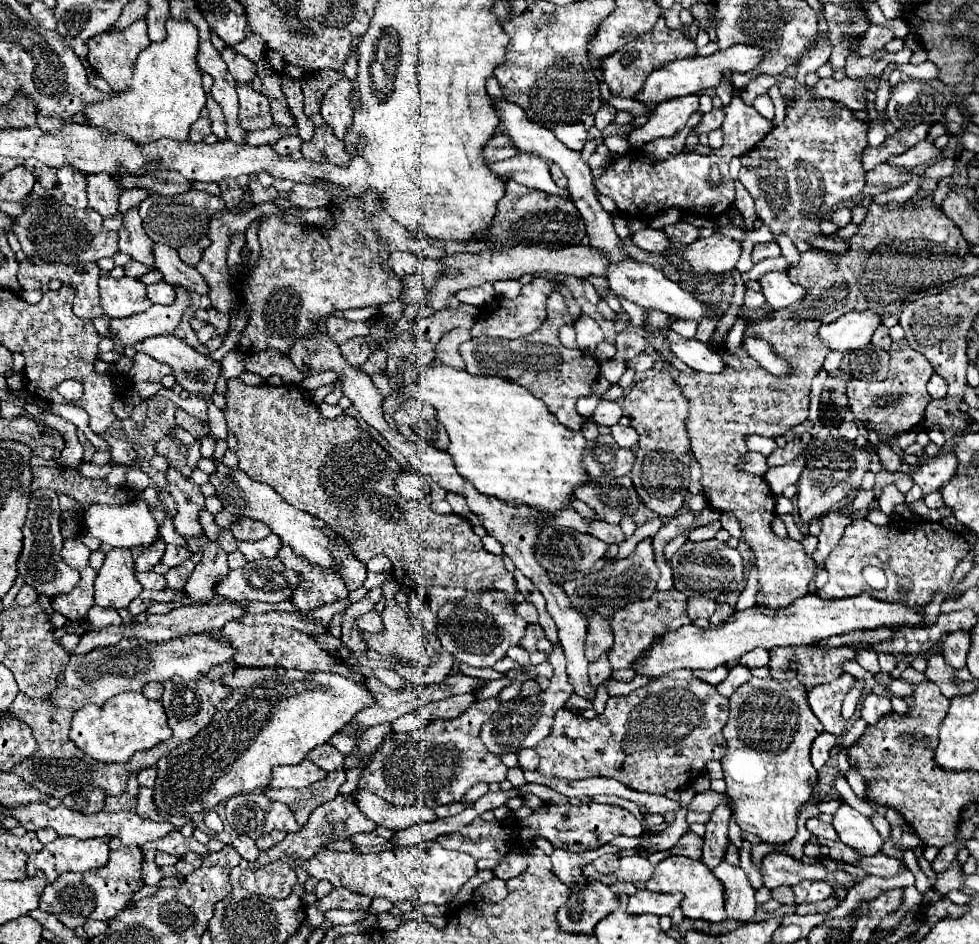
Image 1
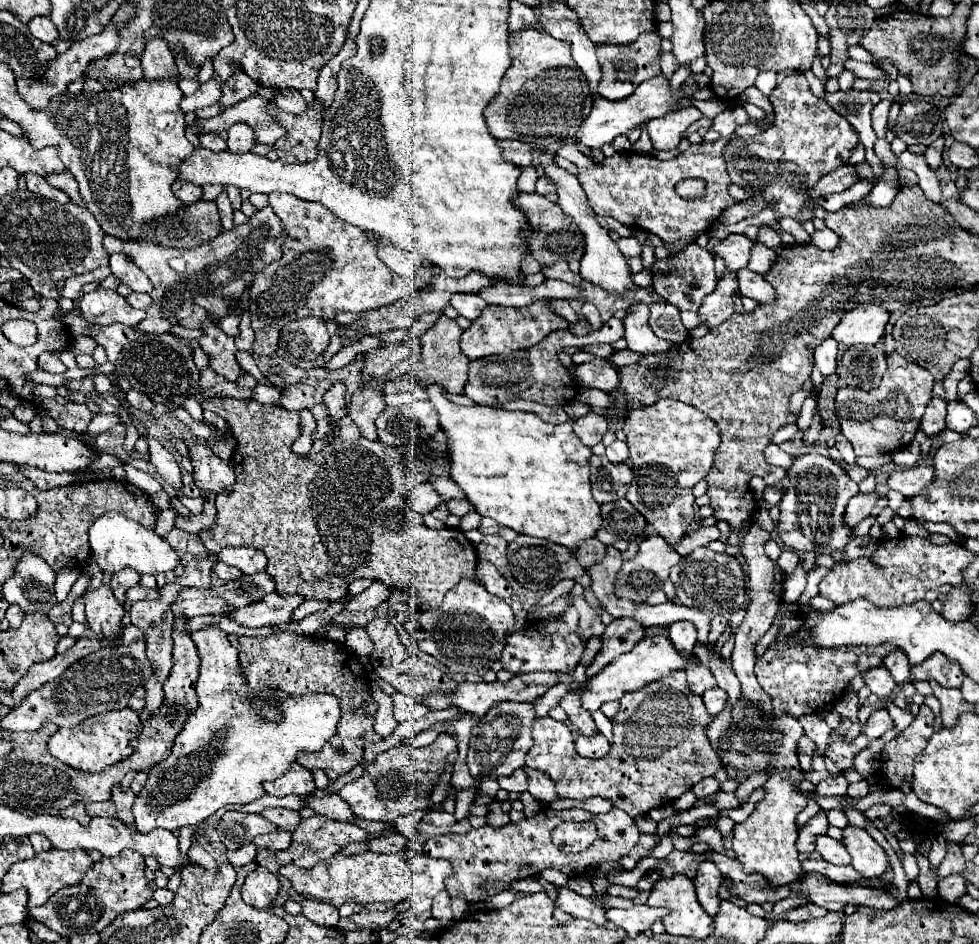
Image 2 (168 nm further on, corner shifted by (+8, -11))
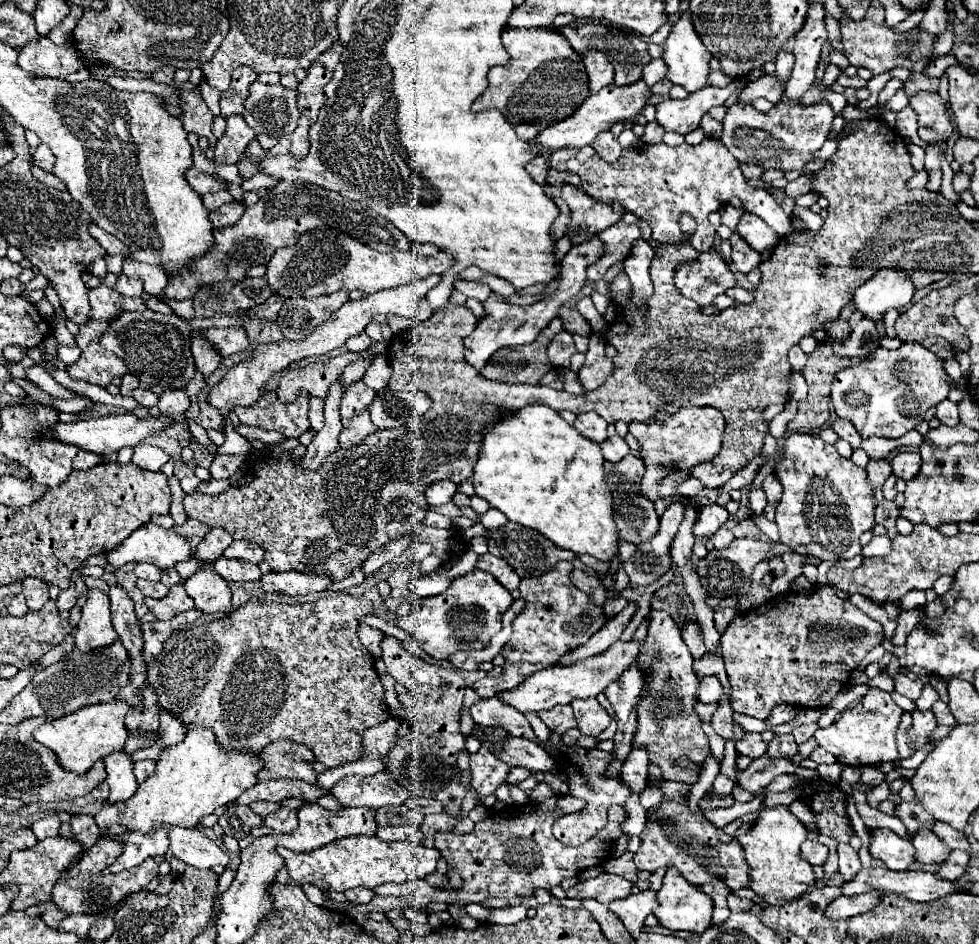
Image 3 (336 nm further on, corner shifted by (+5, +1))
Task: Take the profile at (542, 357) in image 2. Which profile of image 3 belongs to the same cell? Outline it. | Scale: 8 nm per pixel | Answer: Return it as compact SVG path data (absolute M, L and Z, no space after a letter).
M555 318L545 330L541 330L533 344L519 348L499 348L495 356L487 360L483 370L479 370L481 376L509 384L539 384L539 380L553 370L545 352L551 338L559 332L563 332L563 322L561 318Z

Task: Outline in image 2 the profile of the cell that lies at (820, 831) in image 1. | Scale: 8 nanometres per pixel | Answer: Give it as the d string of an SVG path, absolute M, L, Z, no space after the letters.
M818 836L816 838L816 850L822 854L824 860L832 862L832 864L842 864L848 866L850 864L850 856L848 850L844 848L844 844L840 844L838 840L830 838L830 836Z

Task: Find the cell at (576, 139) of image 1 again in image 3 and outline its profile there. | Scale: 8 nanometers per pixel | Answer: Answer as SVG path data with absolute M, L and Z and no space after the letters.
M707 136L697 146L681 144L671 148L663 142L655 146L631 146L623 150L617 164L603 162L593 146L563 148L551 154L551 168L577 174L581 178L583 190L593 200L605 204L621 204L625 212L643 216L653 228L653 238L663 244L687 242L679 228L679 218L681 214L689 214L697 222L697 230L689 238L691 246L697 252L711 248L717 232L715 228L711 228L707 216L715 210L721 210L733 196L737 196L745 204L747 212L763 218L779 236L787 236L787 232L795 230L791 228L791 218L775 202L769 190L749 186L749 182L741 174L739 162L717 138Z

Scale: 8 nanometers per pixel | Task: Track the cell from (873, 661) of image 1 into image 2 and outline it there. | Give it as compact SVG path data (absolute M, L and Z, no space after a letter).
M884 666L870 668L868 672L864 672L864 680L866 680L866 686L872 690L872 694L882 696L882 698L892 696L898 686L896 680L892 678L892 674Z

